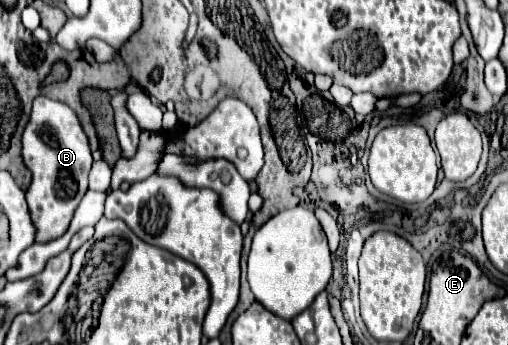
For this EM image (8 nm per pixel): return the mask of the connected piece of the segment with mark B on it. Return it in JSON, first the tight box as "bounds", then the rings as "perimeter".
{"bounds":[22,97,92,241],"perimeter":[[[36,97],[30,121],[22,135],[22,157],[24,165],[32,171],[32,183],[26,191],[26,201],[36,225],[36,241],[52,241],[66,233],[74,209],[88,189],[92,153],[76,113],[60,101]]]}

